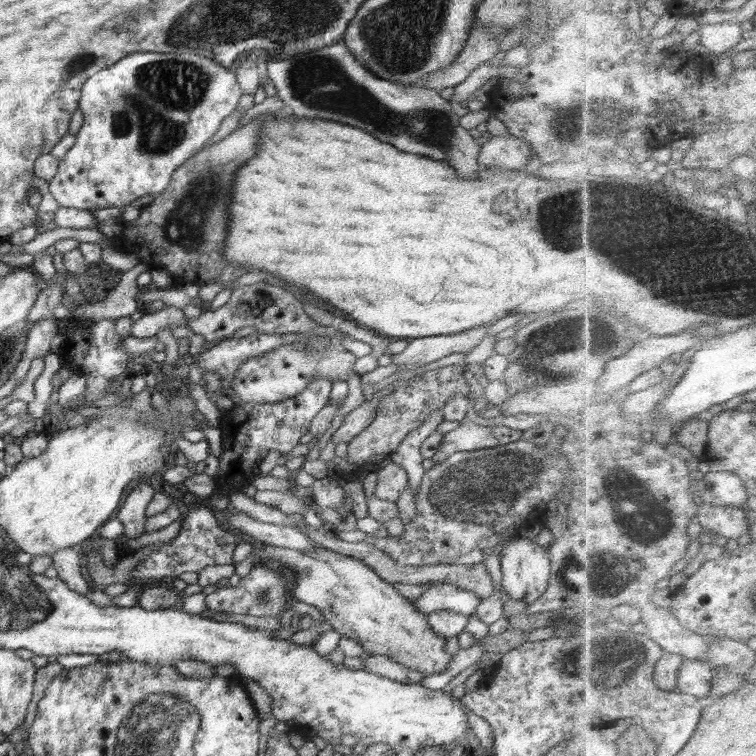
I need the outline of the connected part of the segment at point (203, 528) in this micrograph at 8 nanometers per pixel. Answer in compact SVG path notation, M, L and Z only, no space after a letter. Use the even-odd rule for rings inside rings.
M185 504L184 506L180 505L180 507L183 510L182 516L179 518L180 520L182 519L182 528L180 529L178 536L172 539L171 544L166 544L158 550L152 551L144 560L136 565L131 572L132 578L138 580L160 581L160 579L168 579L168 577L178 578L179 575L185 572L198 573L199 571L204 570L206 566L233 564L232 555L236 545L242 542L241 534L230 529L220 529L220 524L218 524L214 512L212 512L210 508L206 508L206 506L196 506L196 508L193 509L191 506Z

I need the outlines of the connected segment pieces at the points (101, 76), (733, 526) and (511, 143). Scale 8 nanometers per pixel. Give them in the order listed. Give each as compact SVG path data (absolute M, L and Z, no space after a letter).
M192 51L186 54L158 54L158 52L136 52L132 56L126 56L124 60L116 62L114 66L109 66L102 72L96 72L92 78L88 78L82 86L79 108L83 114L83 124L75 134L74 146L66 152L66 156L59 159L58 172L49 180L48 192L58 201L60 207L77 208L78 210L94 211L112 207L124 207L132 204L136 198L146 196L146 194L160 194L168 186L174 171L199 149L208 142L218 132L222 120L234 112L243 95L241 87L234 72L228 66L221 65L214 59L198 56Z
M701 503L701 510L696 519L714 536L725 536L736 539L744 534L751 534L752 523L749 522L745 508L723 508L712 504Z
M507 134L483 141L477 161L487 169L523 170L531 156L528 142Z

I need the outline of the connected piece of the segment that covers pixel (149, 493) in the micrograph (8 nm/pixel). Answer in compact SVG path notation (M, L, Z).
M144 481L126 494L116 514L116 518L122 522L124 536L135 538L146 532L147 507L152 503L157 489L157 483Z

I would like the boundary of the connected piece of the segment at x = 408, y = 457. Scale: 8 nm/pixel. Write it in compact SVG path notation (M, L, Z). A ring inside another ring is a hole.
M434 409L420 427L414 431L397 447L391 455L392 461L406 470L410 490L416 494L424 479L426 468L422 466L424 457L420 454L422 443L436 431L438 424L444 422L442 409Z

